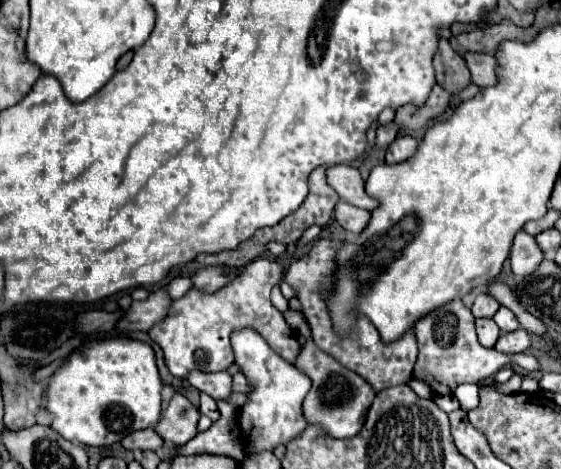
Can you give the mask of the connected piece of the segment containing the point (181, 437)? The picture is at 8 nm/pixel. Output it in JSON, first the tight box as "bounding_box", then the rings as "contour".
{"bounding_box":[155,394,199,446],"contour":[[[175,394],[169,402],[169,408],[155,424],[155,430],[165,440],[165,444],[183,446],[197,436],[197,422],[199,410],[183,394]]]}

